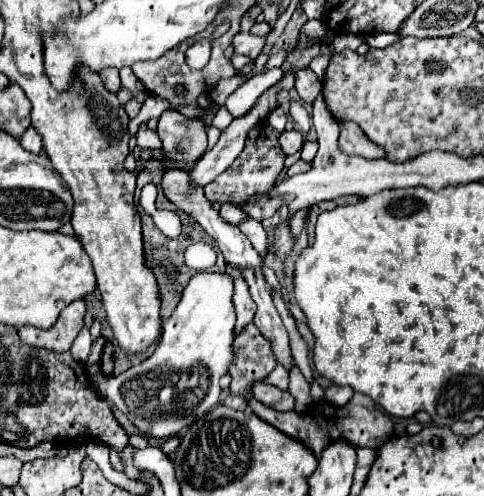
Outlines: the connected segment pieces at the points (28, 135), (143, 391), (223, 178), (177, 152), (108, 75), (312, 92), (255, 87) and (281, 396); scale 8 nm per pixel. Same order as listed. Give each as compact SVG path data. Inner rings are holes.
M30 126L30 128L22 134L20 144L22 144L22 148L26 148L26 150L32 152L32 154L40 154L40 152L42 152L42 140L40 140L40 134L36 132L34 126Z
M196 274L184 290L184 296L174 314L164 324L162 340L156 352L138 366L122 372L116 378L108 378L98 372L92 378L92 386L102 398L112 400L126 418L146 438L166 440L176 436L182 428L190 426L196 418L210 412L220 396L218 378L228 372L228 364L234 358L234 304L232 304L232 278L228 274ZM196 366L204 366L208 372L208 388L178 388L178 378L192 372ZM148 368L148 376L146 376ZM182 416L182 418L176 418Z
M260 120L260 124L256 124L250 132L248 132L248 138L246 138L246 144L244 144L244 150L240 152L240 156L232 162L232 166L222 172L212 184L208 184L204 188L204 194L208 200L218 200L220 204L240 204L244 202L246 198L250 196L256 196L256 194L266 194L272 184L278 180L282 168L284 168L284 158L286 154L282 152L280 144L278 144L278 136L280 132L274 130L268 120Z
M168 110L160 116L156 134L162 140L162 158L174 162L196 162L206 152L204 120L190 120L180 112Z
M106 68L100 72L100 78L102 78L102 84L108 86L108 90L112 94L118 94L122 90L122 82L120 82L120 76L118 76L118 70L116 68Z
M302 68L296 72L296 92L306 104L312 106L320 90L322 90L322 82L310 68Z
M280 68L256 74L254 78L250 78L248 82L244 82L242 86L238 86L226 98L226 108L230 110L230 114L234 118L246 116L246 112L252 110L252 106L256 106L258 96L262 96L262 92L266 92L270 86L274 86L280 78L282 78L282 70Z
M256 382L252 386L252 398L256 398L264 406L280 410L280 412L292 410L292 404L294 404L294 398L288 392L282 392L278 388L274 388L270 384L262 384L262 382Z

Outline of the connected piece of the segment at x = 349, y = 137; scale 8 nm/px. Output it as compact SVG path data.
M340 122L340 148L344 152L352 152L372 160L384 158L384 150L378 144L372 144L372 140L368 140L364 132L360 132L360 128L352 122Z

